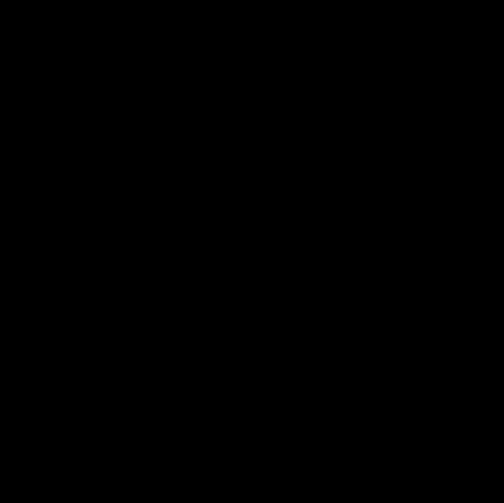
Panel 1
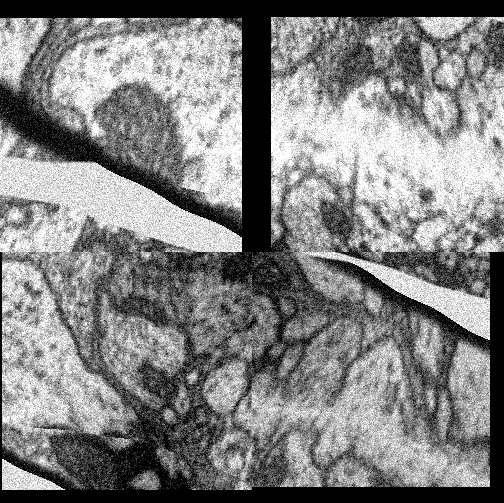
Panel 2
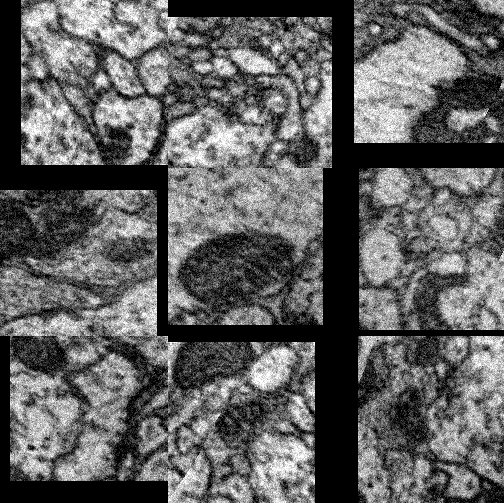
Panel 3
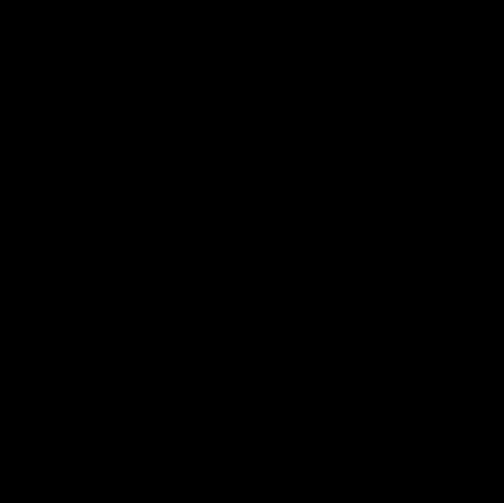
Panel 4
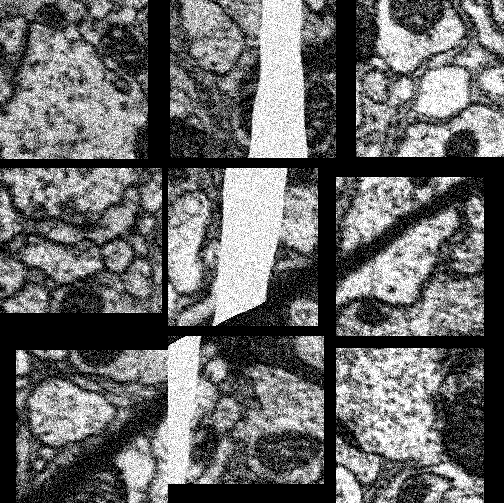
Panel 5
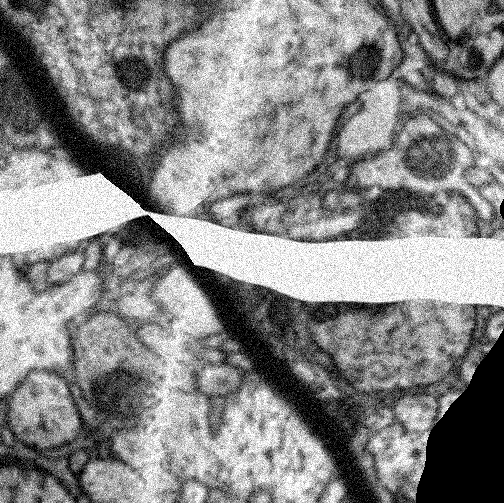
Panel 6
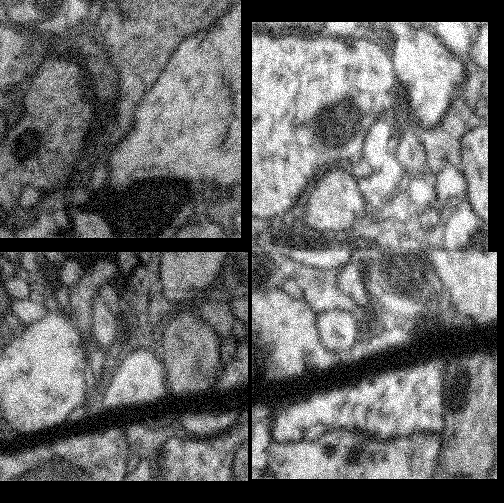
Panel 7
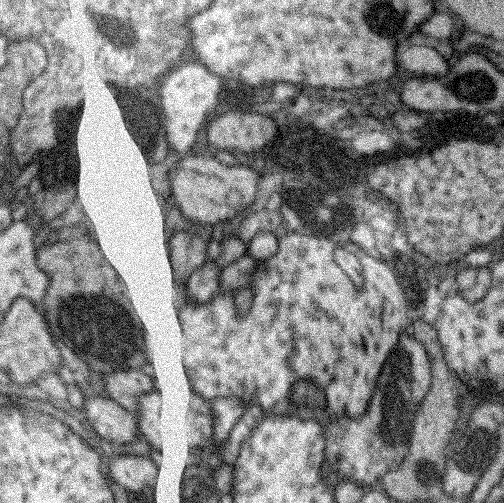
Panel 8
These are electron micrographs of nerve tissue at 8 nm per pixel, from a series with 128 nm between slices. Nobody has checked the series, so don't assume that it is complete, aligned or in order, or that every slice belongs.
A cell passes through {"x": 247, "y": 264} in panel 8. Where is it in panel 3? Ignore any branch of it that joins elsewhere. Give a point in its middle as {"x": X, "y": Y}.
{"x": 456, "y": 348}

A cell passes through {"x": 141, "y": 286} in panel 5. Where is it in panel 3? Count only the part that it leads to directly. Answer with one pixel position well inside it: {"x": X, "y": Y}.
{"x": 298, "y": 411}

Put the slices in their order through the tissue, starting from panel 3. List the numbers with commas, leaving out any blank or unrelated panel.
3, 2, 7, 5, 6, 8

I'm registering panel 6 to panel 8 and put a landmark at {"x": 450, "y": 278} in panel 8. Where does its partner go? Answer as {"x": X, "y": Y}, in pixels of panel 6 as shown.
{"x": 394, "y": 409}

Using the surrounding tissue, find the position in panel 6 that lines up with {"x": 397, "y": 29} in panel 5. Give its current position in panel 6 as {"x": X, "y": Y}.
{"x": 417, "y": 174}

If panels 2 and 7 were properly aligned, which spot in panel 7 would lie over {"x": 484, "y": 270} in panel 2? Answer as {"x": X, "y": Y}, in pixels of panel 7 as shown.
{"x": 20, "y": 280}

